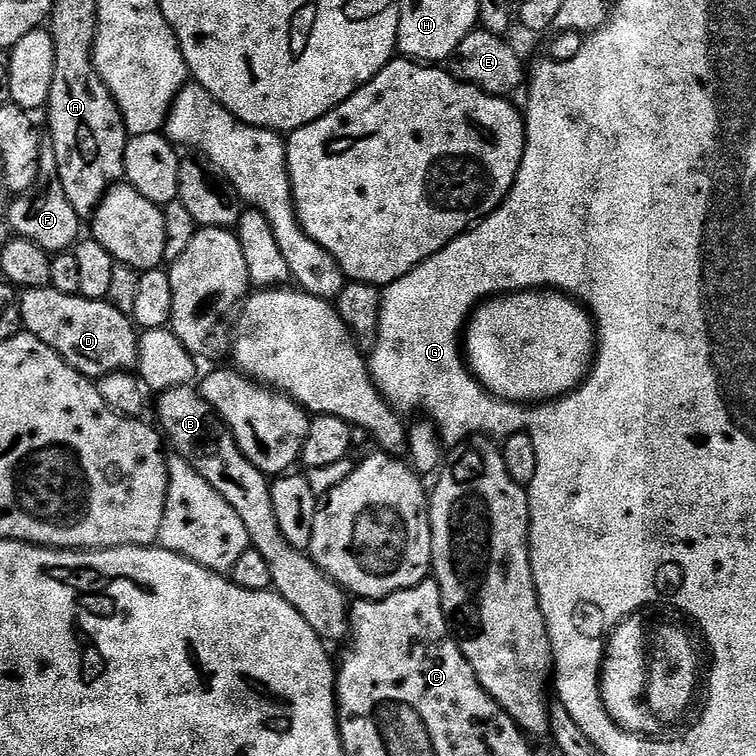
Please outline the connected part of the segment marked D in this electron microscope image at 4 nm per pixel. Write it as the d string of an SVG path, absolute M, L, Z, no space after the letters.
M50 286L20 292L22 328L50 346L71 368L89 378L135 369L138 332L133 321L108 300L87 300L85 296L62 294Z

